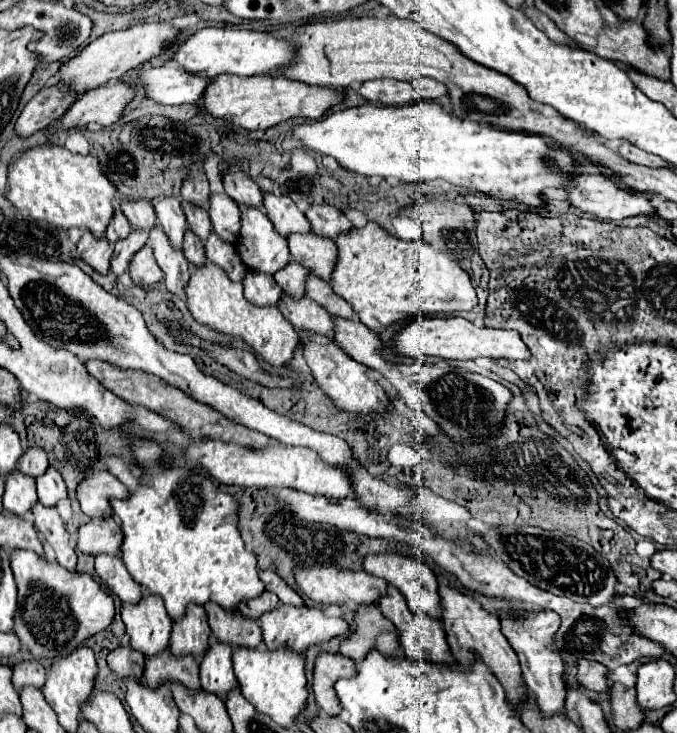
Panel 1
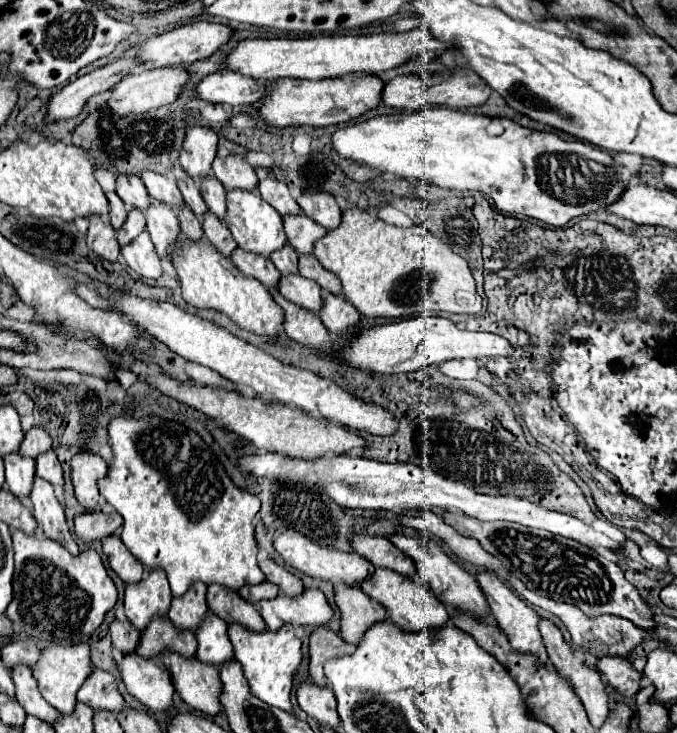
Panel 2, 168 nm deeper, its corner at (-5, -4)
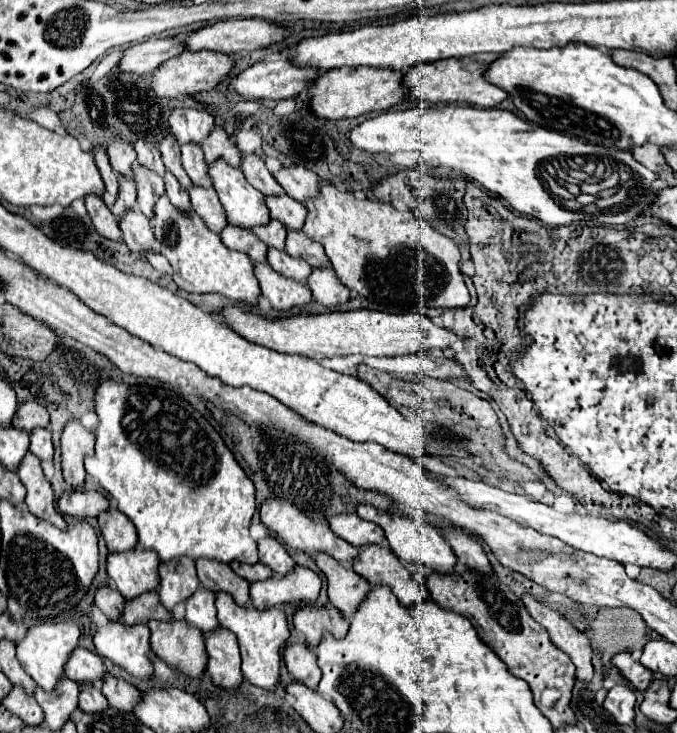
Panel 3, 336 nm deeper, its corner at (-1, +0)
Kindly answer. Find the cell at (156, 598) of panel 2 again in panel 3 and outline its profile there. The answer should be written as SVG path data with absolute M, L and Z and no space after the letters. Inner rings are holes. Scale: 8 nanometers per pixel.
M135 548L125 554L109 554L107 574L115 580L125 600L133 600L145 592L155 592L159 578L159 558L153 550Z

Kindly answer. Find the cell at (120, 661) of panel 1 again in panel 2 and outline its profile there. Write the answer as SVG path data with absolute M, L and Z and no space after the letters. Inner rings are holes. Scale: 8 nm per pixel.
M115 618L115 620L109 624L109 630L111 630L113 646L115 646L117 652L121 652L121 654L135 652L135 646L137 646L137 642L139 642L139 630L137 630L131 622Z

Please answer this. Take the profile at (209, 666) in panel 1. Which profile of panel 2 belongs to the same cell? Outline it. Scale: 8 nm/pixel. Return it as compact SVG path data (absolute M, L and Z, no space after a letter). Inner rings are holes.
M207 612L203 618L203 626L195 630L197 638L197 658L201 662L209 662L221 666L223 662L233 658L233 644L227 636L227 622L217 618L213 612Z

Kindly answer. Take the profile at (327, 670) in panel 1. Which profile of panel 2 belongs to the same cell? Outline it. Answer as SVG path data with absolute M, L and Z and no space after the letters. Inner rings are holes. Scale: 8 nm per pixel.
M315 628L309 636L309 674L315 684L325 684L323 666L329 658L337 658L341 654L351 654L355 644L349 644L341 638L339 632L327 628Z

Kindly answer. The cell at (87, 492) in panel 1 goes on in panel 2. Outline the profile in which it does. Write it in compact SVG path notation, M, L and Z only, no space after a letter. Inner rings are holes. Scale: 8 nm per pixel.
M81 452L71 458L71 480L75 496L85 510L95 510L99 502L97 480L107 474L107 462L99 454Z

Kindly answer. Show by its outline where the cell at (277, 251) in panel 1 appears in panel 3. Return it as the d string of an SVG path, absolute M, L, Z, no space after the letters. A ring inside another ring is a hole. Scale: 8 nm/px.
M217 162L217 166L209 166L209 174L229 224L251 230L271 222L265 196L245 180L241 170L225 166L225 162Z

